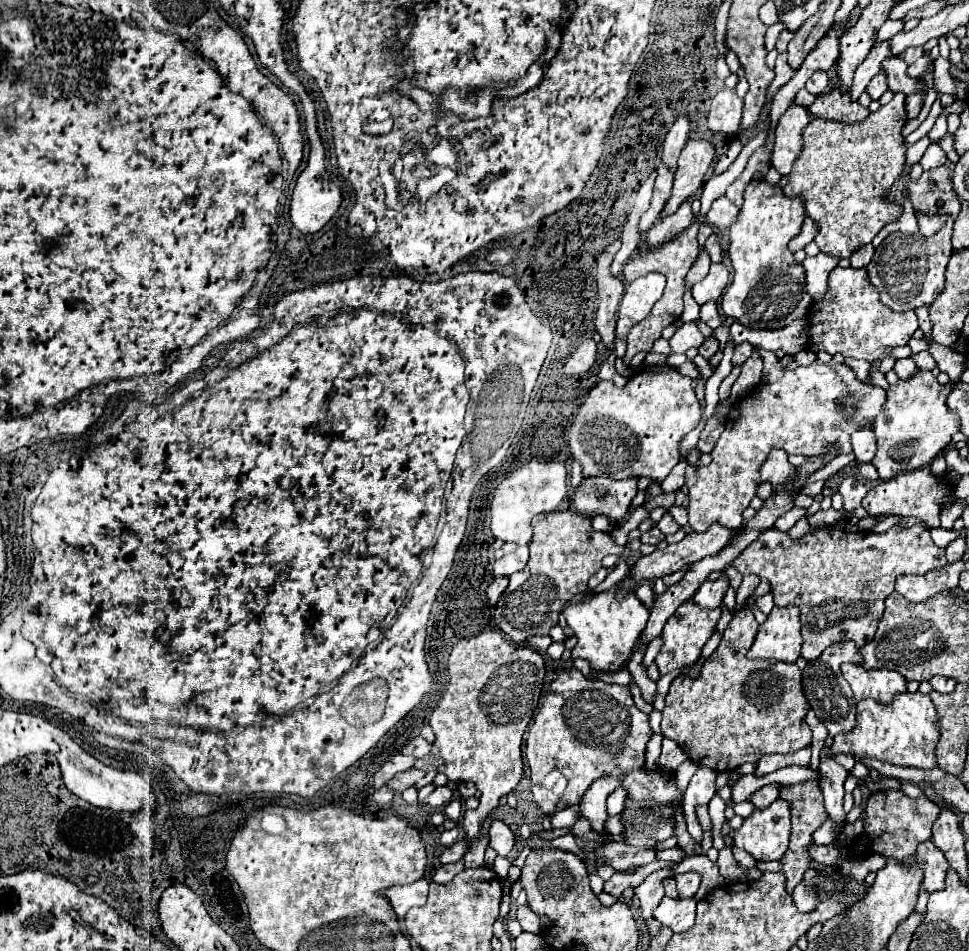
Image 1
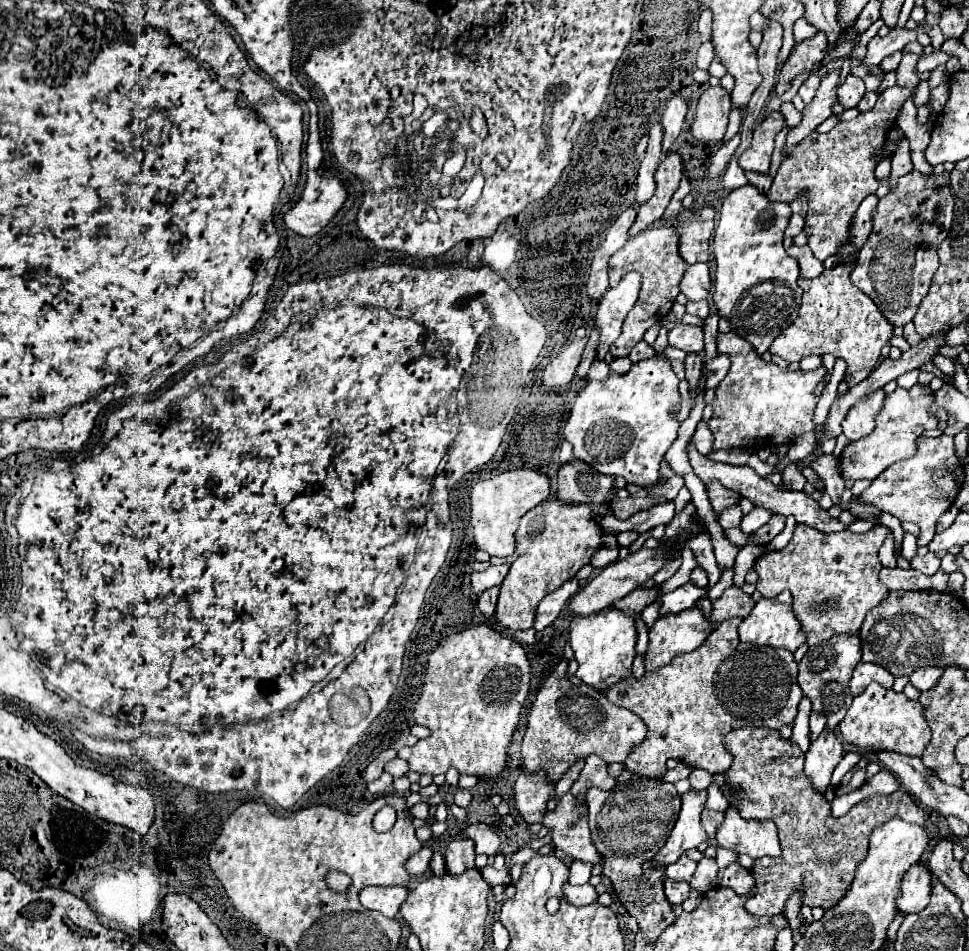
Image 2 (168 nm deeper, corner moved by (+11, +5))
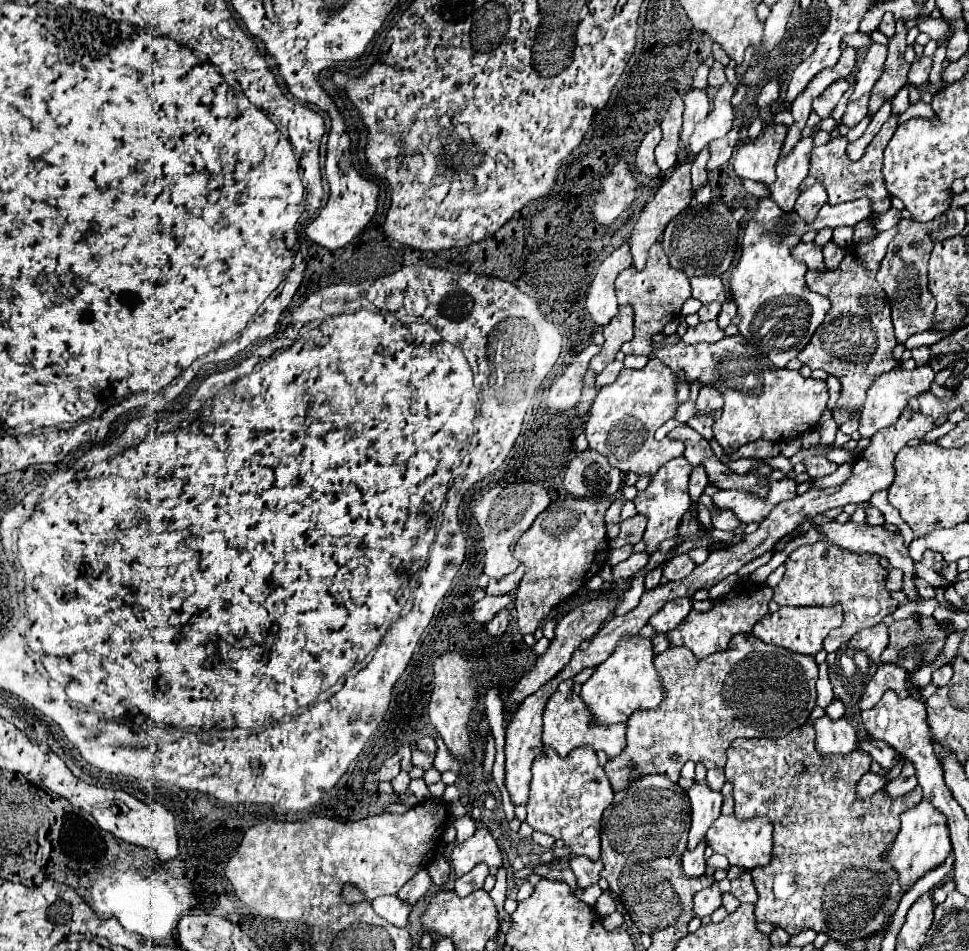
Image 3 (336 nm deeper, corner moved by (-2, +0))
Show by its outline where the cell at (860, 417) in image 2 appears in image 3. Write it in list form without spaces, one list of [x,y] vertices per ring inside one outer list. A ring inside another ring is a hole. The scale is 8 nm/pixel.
[[[929,365],[917,367],[913,371],[905,371],[901,367],[895,367],[893,371],[881,375],[881,379],[877,379],[877,383],[873,383],[873,387],[869,389],[869,395],[867,395],[865,405],[861,409],[861,419],[859,419],[861,437],[873,437],[877,431],[893,425],[899,419],[901,411],[905,409],[905,405],[911,397],[917,397],[923,391],[929,391],[933,377],[935,377],[935,371]]]

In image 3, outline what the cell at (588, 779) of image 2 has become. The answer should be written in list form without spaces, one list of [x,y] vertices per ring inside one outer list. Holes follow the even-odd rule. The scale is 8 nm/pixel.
[[[737,633],[729,647],[705,659],[697,659],[687,647],[667,649],[655,655],[655,669],[665,689],[665,699],[655,709],[639,709],[627,721],[627,747],[617,757],[605,763],[605,775],[613,791],[623,791],[635,779],[659,773],[673,783],[679,781],[679,771],[687,761],[703,763],[707,769],[723,769],[727,763],[727,749],[737,737],[785,737],[789,731],[801,727],[815,707],[817,663],[809,655],[791,653],[777,645],[767,645],[751,633]]]

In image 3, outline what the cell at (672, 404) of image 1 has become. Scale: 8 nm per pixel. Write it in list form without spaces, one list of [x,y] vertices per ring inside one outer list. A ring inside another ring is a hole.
[[[651,357],[649,363],[639,371],[623,369],[615,383],[599,389],[591,405],[591,415],[585,423],[589,449],[603,453],[609,463],[623,473],[655,475],[659,467],[663,467],[669,459],[679,457],[685,449],[683,441],[655,441],[653,437],[653,433],[665,421],[675,417],[677,407],[677,377],[657,357]]]

